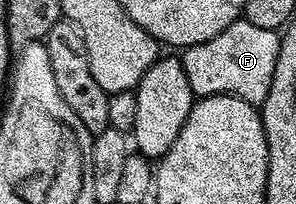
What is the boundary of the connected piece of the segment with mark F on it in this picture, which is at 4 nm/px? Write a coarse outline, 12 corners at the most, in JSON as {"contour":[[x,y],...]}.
{"contour":[[240,20],[182,51],[196,99],[262,107],[280,35]]}

